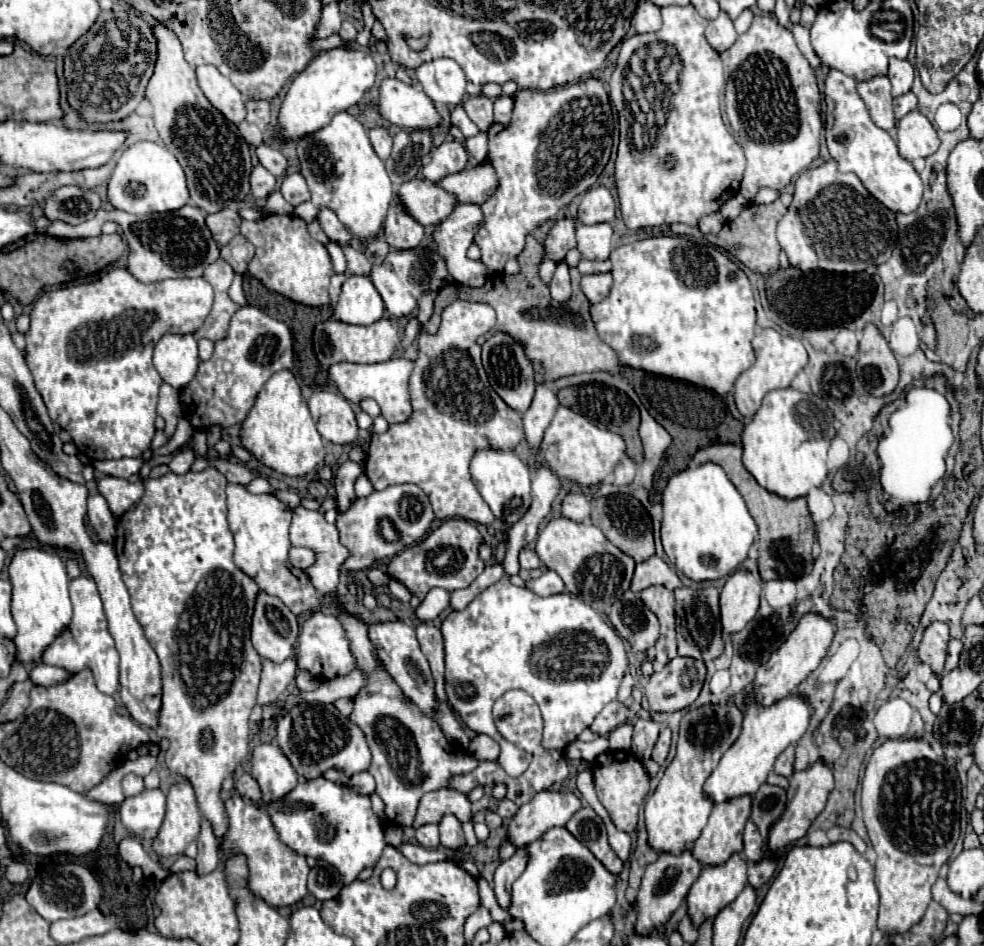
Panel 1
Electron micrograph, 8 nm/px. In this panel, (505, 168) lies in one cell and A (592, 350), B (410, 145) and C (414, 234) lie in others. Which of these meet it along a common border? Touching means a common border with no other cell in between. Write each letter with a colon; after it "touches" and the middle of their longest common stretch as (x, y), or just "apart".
A: touches (524, 246)
B: apart
C: apart

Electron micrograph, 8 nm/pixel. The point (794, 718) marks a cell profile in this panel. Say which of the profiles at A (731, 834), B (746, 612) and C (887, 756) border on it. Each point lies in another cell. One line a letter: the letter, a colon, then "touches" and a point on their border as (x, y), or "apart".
A: touches (733, 798)
B: apart
C: apart

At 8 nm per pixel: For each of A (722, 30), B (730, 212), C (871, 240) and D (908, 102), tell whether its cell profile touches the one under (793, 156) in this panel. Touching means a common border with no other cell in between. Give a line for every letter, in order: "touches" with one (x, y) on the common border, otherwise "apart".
A: touches (731, 46)
B: touches (744, 197)
C: touches (799, 174)
D: apart

